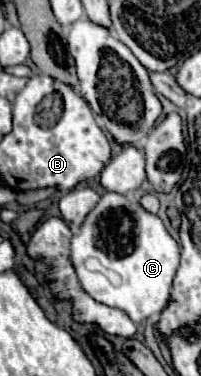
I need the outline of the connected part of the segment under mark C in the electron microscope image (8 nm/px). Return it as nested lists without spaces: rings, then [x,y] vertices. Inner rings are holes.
[[[109,191],[101,195],[99,203],[91,209],[71,239],[71,263],[85,293],[103,305],[123,309],[135,323],[161,315],[169,301],[173,277],[179,267],[179,255],[179,243],[169,235],[157,215],[145,211],[139,201]],[[131,213],[135,213],[135,233],[131,231]],[[89,257],[97,257],[103,267],[115,271],[121,277],[121,285],[115,287],[105,275],[89,271],[85,267]]]

